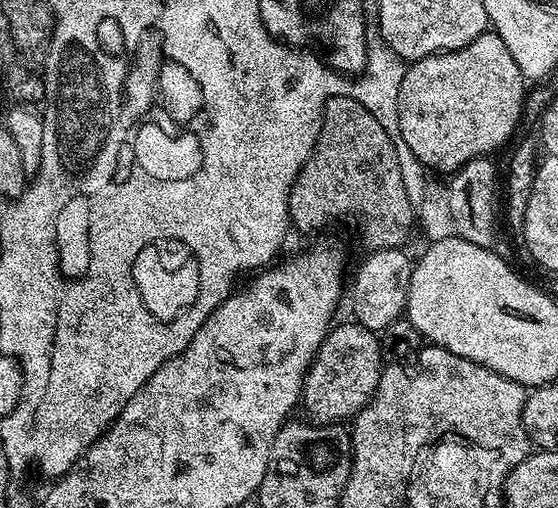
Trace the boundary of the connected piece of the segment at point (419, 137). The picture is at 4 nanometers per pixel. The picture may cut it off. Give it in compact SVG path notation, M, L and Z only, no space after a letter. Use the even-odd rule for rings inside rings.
M486 31L466 47L423 57L405 68L402 87L398 87L398 131L425 170L451 175L475 157L495 154L495 149L511 139L516 124L519 126L522 121L525 96L526 79L520 74L518 63L514 63L514 55L510 55L496 32Z

